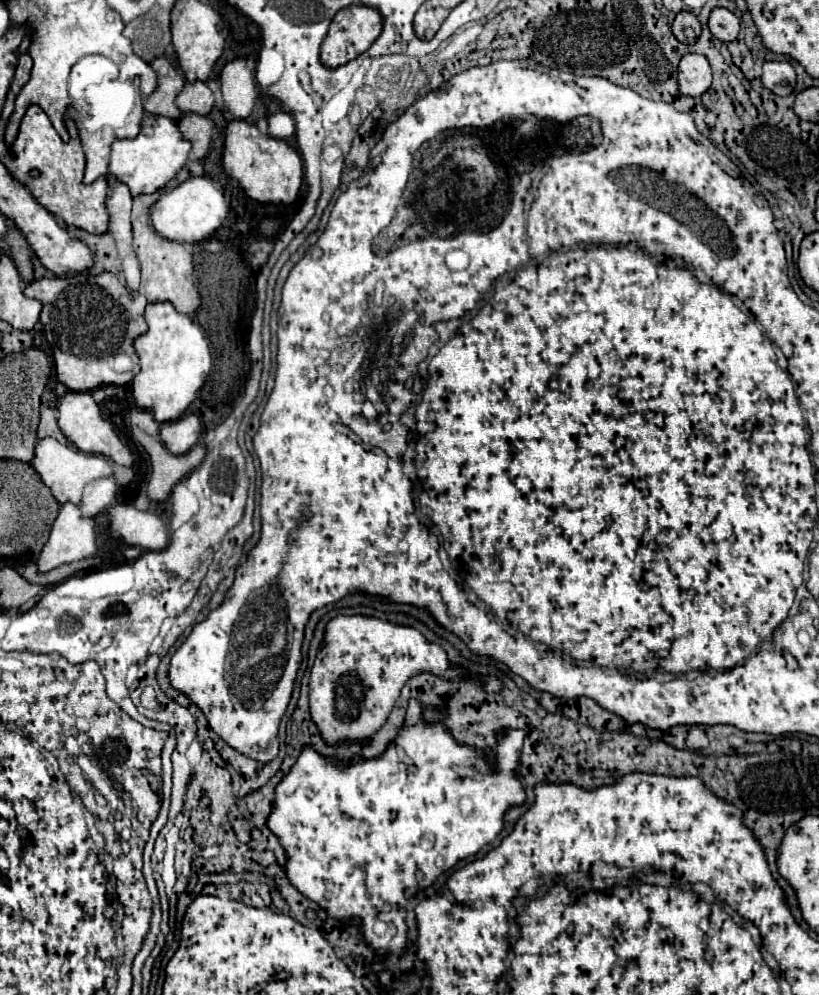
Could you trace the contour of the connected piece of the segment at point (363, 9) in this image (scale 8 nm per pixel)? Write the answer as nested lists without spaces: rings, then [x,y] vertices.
[[[350,5],[342,11],[338,11],[338,15],[334,17],[330,31],[322,43],[322,51],[320,51],[320,59],[326,67],[340,67],[352,59],[356,59],[358,55],[362,55],[382,33],[384,27],[384,19],[380,15],[378,9],[366,7],[366,5]]]

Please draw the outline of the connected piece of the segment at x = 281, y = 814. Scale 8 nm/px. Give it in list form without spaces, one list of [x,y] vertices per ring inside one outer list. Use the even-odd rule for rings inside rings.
[[[412,701],[408,705],[408,723],[404,725],[404,731],[400,731],[400,735],[396,739],[396,745],[388,747],[388,751],[384,755],[380,755],[380,759],[370,759],[370,761],[358,759],[356,765],[346,767],[346,769],[338,769],[332,763],[326,763],[326,759],[322,759],[314,749],[304,747],[304,751],[300,753],[300,757],[298,757],[296,765],[292,767],[292,771],[276,787],[276,811],[272,811],[272,815],[268,817],[268,827],[280,839],[280,843],[284,845],[284,849],[288,853],[286,869],[288,869],[290,883],[302,895],[316,901],[320,907],[324,907],[336,919],[348,921],[350,917],[358,917],[364,925],[366,943],[372,949],[376,949],[378,953],[382,953],[382,955],[400,955],[406,947],[406,943],[404,943],[406,941],[406,899],[410,899],[410,893],[414,895],[416,889],[430,887],[442,871],[448,871],[450,867],[456,865],[456,861],[474,855],[482,845],[490,843],[500,833],[500,829],[504,825],[502,817],[504,817],[506,809],[510,805],[522,805],[526,801],[526,795],[524,795],[524,789],[522,789],[522,777],[516,775],[516,765],[518,765],[518,755],[520,755],[522,741],[524,741],[524,731],[508,731],[498,743],[498,749],[496,749],[498,767],[496,767],[496,771],[492,771],[492,767],[484,761],[480,751],[472,751],[472,749],[456,743],[456,739],[452,739],[452,735],[448,735],[448,731],[444,731],[444,727],[440,727],[440,723],[424,725],[422,719],[420,719],[420,703]],[[408,761],[414,763],[414,771],[406,771]]]

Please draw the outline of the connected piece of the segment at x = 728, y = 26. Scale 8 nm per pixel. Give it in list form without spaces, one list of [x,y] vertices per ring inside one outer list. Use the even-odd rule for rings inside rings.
[[[714,9],[712,15],[710,15],[710,31],[716,39],[728,43],[728,41],[734,41],[738,37],[738,29],[740,29],[740,21],[738,17],[728,11],[728,9]]]

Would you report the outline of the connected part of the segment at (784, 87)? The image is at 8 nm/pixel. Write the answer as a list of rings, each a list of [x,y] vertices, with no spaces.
[[[768,61],[762,67],[762,85],[776,95],[790,95],[796,87],[796,73],[788,61]]]

